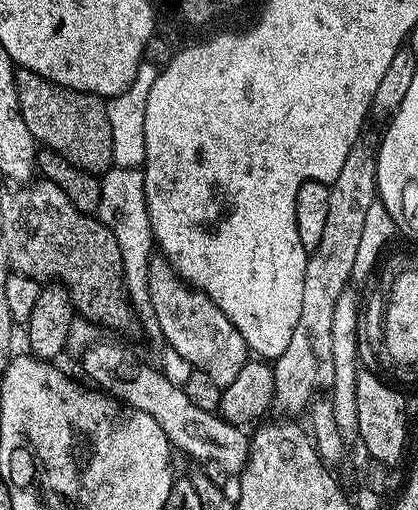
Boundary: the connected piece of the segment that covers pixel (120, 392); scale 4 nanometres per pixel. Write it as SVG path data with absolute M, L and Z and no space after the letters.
M94 341L79 355L82 369L89 374L90 384L96 385L106 395L113 396L118 403L155 417L159 429L163 429L176 450L178 447L185 455L194 455L225 471L240 473L249 460L250 440L242 428L222 419L217 411L197 408L188 399L184 386L177 384L176 387L163 372L156 371L151 364L137 359L136 353L128 351L123 344L101 342Z

